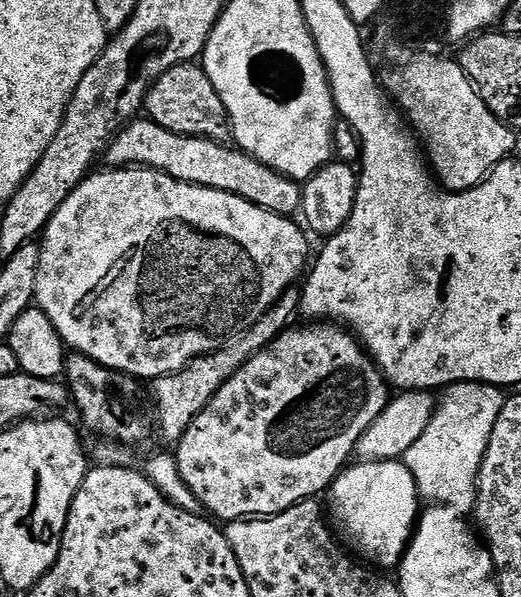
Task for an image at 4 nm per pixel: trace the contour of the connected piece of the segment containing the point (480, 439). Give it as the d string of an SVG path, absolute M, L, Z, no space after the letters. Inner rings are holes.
M453 384L442 393L429 426L425 426L425 434L409 446L402 456L409 474L413 474L420 497L435 506L452 508L460 514L467 514L474 509L475 495L479 493L479 471L489 446L489 438L493 434L493 426L497 426L497 418L503 409L505 392L494 384Z

